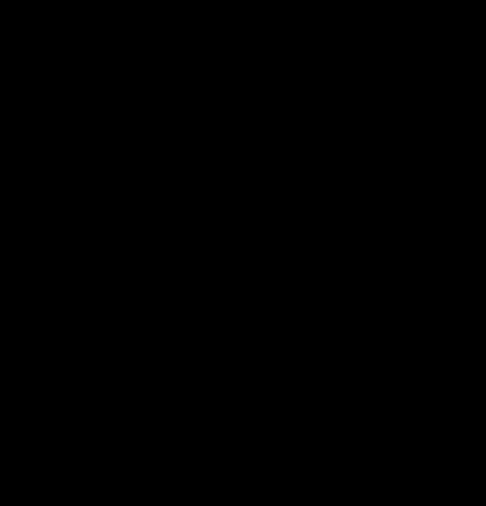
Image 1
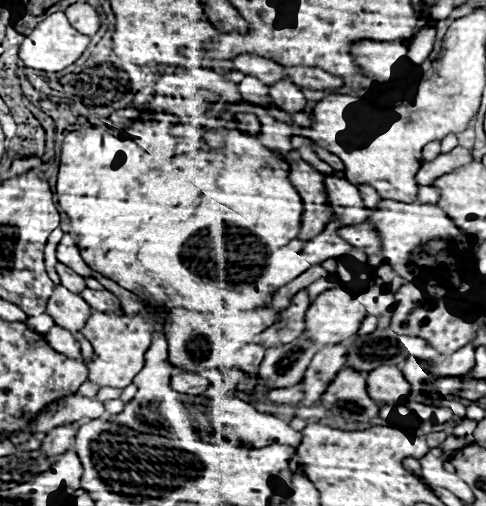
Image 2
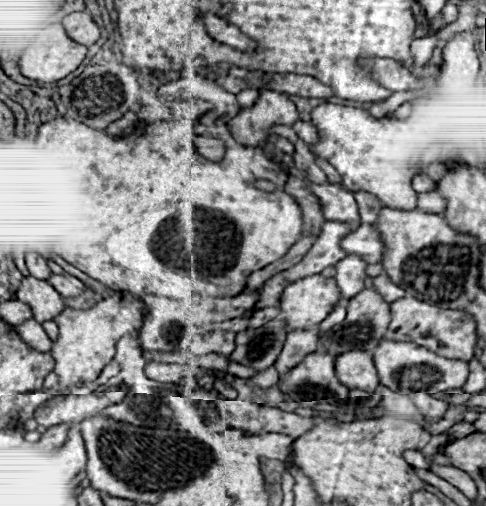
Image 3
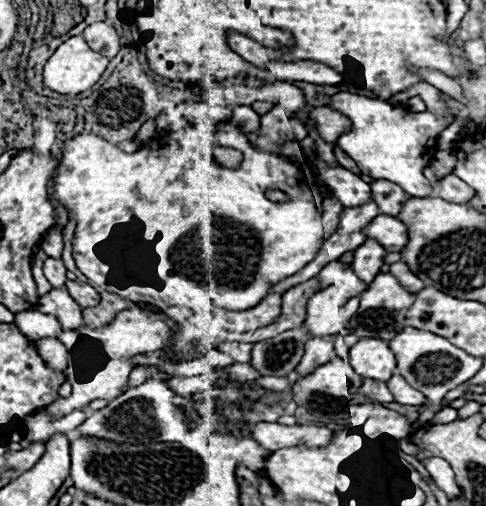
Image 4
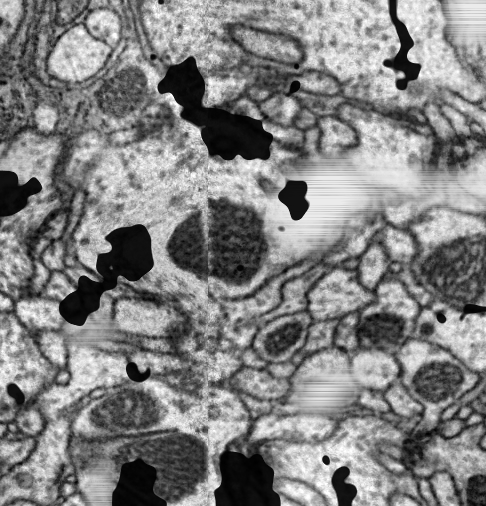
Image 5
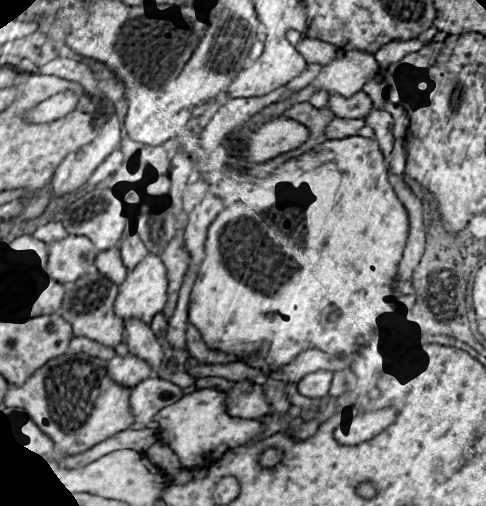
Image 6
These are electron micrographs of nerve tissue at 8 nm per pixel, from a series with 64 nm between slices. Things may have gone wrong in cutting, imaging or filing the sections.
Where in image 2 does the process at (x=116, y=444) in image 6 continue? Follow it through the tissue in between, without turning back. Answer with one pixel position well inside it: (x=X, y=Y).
(x=429, y=195)

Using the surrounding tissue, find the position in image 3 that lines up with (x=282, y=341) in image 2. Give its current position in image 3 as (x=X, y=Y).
(x=253, y=329)

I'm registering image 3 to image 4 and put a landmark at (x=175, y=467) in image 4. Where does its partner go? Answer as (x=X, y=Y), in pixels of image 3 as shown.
(x=190, y=457)

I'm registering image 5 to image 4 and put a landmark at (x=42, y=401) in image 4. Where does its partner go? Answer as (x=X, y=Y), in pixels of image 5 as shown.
(x=40, y=390)

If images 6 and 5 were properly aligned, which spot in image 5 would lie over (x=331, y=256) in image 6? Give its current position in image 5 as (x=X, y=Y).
(x=180, y=191)

